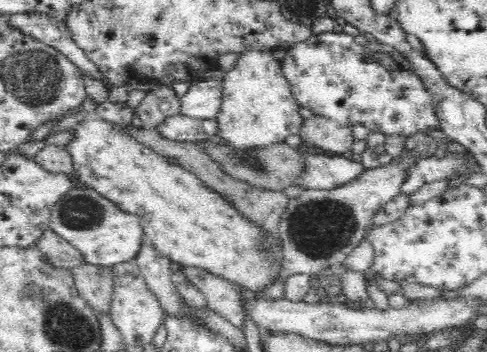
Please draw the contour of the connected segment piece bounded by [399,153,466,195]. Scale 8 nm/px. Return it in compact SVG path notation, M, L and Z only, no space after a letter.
M448 153L444 158L436 156L416 158L415 161L407 164L404 178L399 186L399 194L414 194L424 184L430 184L442 177L460 174L466 166L466 154L459 154L454 157Z

